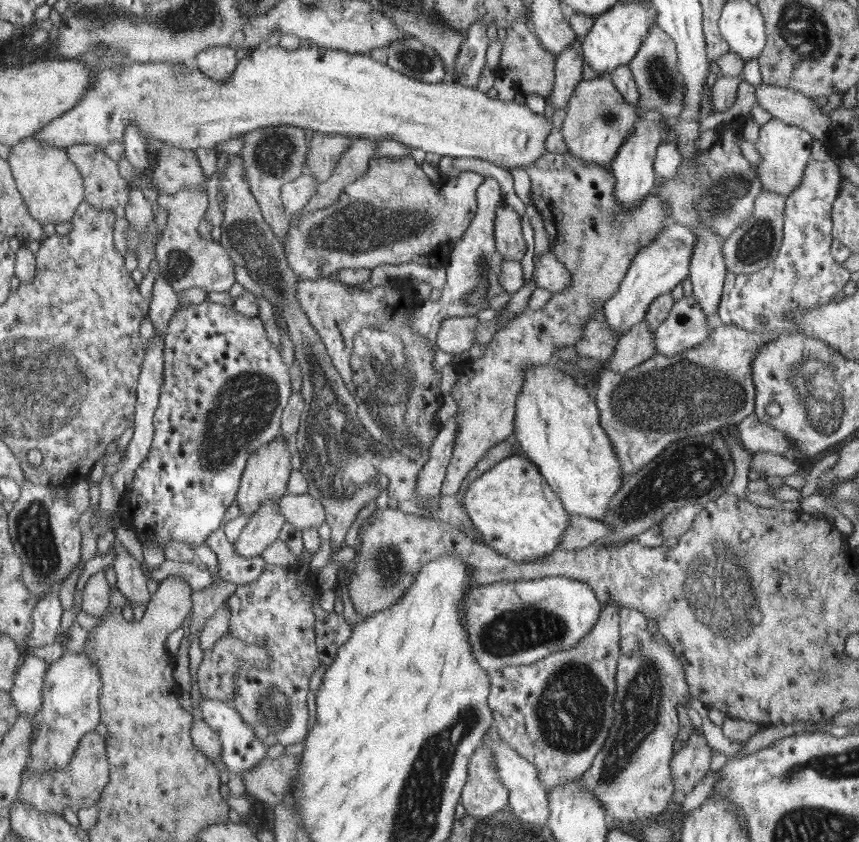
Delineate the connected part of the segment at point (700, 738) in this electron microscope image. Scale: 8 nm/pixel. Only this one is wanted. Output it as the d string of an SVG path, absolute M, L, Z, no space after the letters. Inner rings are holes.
M696 727L687 738L687 743L672 757L670 768L674 783L672 801L680 803L695 784L710 772L713 749L708 745L702 727Z

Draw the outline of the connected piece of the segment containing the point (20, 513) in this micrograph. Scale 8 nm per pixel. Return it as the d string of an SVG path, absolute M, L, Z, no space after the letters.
M81 479L70 493L60 497L51 495L52 488L29 482L20 488L19 499L13 502L9 512L8 526L16 554L23 561L23 581L36 598L47 596L58 590L58 584L70 574L80 562L80 528L78 518L88 508L88 482Z

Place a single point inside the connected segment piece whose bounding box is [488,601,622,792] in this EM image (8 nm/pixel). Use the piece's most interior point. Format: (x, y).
(557, 712)

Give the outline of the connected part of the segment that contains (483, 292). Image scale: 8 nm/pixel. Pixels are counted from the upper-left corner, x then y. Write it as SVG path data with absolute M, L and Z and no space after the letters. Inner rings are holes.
M484 177L476 189L477 211L462 238L454 245L444 265L446 282L437 301L422 301L416 312L409 318L410 330L424 335L432 348L437 348L437 335L442 321L452 317L476 317L478 312L491 308L491 300L503 291L500 275L505 258L495 245L495 214L502 201L500 183L494 177Z

